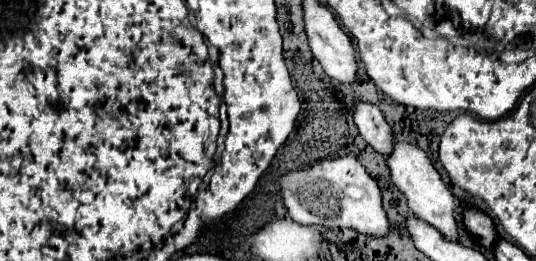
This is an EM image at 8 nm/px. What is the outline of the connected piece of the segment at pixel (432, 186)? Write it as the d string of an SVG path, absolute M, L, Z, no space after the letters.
M396 142L396 148L392 152L392 156L386 160L388 168L390 168L390 176L392 182L404 192L410 210L422 218L424 222L428 222L430 226L434 226L446 240L450 242L460 242L460 232L458 232L458 222L456 222L456 200L452 196L452 192L448 190L448 186L442 182L438 170L432 166L430 158L426 156L424 150L412 146L412 144L404 144L404 142Z

